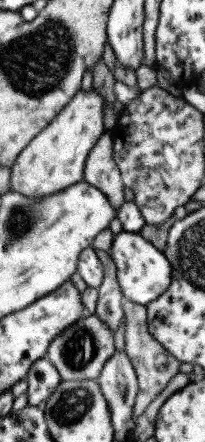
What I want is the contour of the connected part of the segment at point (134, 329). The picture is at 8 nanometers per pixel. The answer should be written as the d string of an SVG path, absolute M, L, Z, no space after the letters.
M127 298L123 299L122 308L125 318L125 352L129 356L138 377L138 394L133 408L133 421L137 423L139 415L141 415L151 401L167 387L172 377L175 377L179 371L181 362L175 359L170 351L167 351L161 343L159 343L149 333L146 322L146 307L144 305L130 302Z

